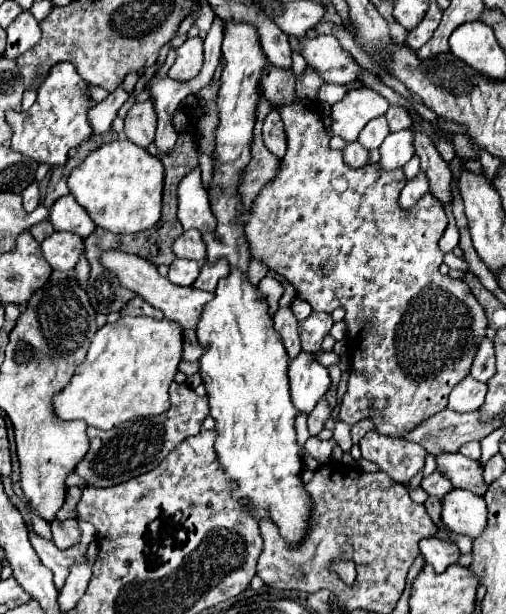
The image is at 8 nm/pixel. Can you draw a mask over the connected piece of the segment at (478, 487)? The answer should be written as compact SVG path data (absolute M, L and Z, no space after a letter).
M442 453L438 455L438 471L442 471L458 489L468 489L476 495L486 493L488 485L482 481L480 461L468 459L462 453Z

